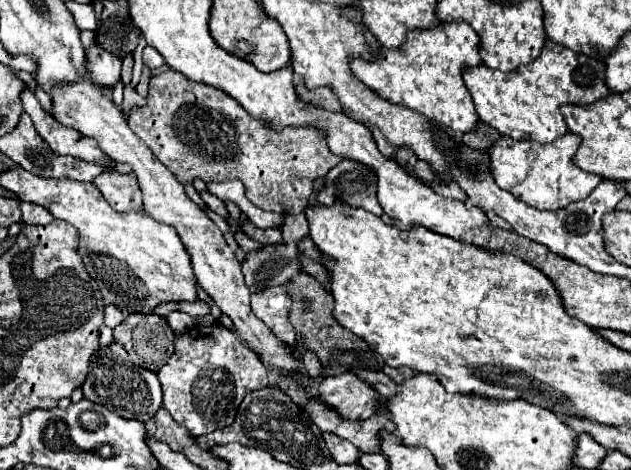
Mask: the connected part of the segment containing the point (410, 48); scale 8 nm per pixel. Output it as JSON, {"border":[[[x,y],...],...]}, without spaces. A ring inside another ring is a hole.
{"border":[[[441,22],[435,30],[413,30],[399,50],[385,50],[377,60],[369,62],[359,56],[349,62],[353,74],[381,94],[381,98],[445,124],[457,134],[473,130],[479,122],[471,94],[461,78],[465,68],[479,64],[479,38],[465,22]]]}

